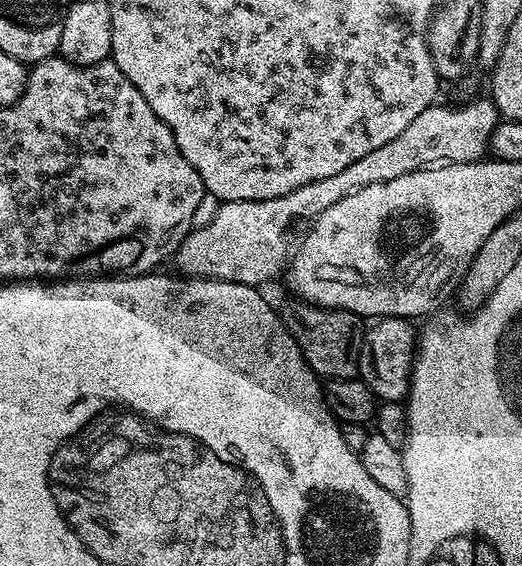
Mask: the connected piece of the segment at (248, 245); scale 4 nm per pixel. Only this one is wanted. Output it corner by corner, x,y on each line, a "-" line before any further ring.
483,96
468,106
439,105
432,104
425,108
425,112
415,117
401,136
389,140
389,144
381,144
381,148
373,148
373,152
357,160
357,164
349,164
349,168
337,172
337,176
325,176
325,180
305,184
273,200
222,203
218,207
220,210
203,227
200,225
192,229
179,245
173,255
173,263
179,269
176,271
189,278
212,278
218,282
262,287
262,282
277,277
283,265
284,270
288,265
287,233
291,230
291,221
298,214
314,219
360,186
395,180
397,176
422,170
424,166
480,161
488,153
493,128
501,121
494,102
490,97

